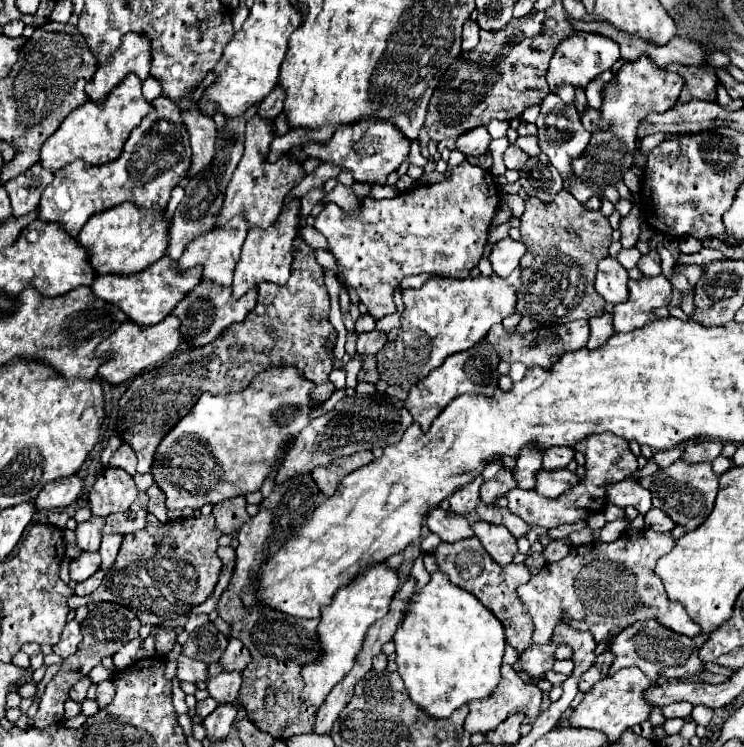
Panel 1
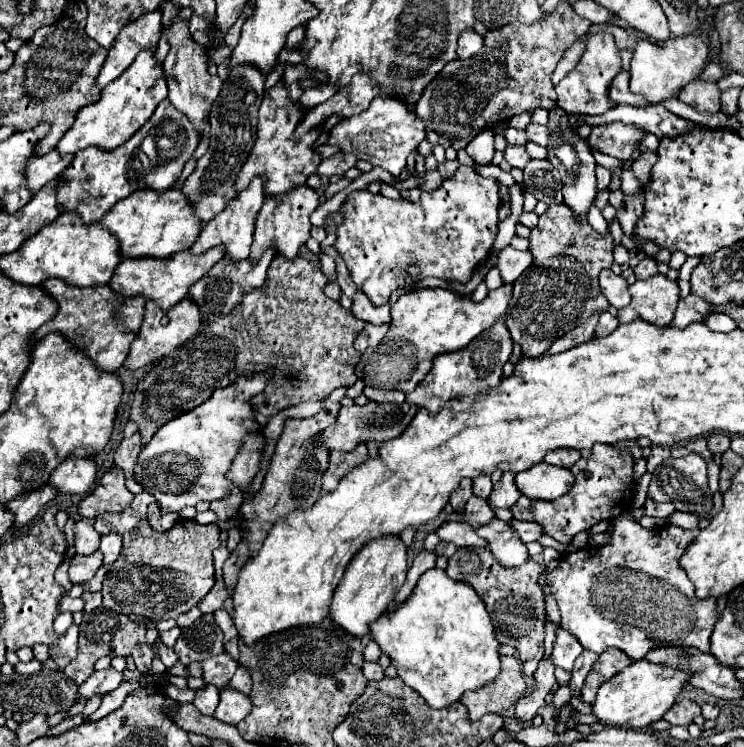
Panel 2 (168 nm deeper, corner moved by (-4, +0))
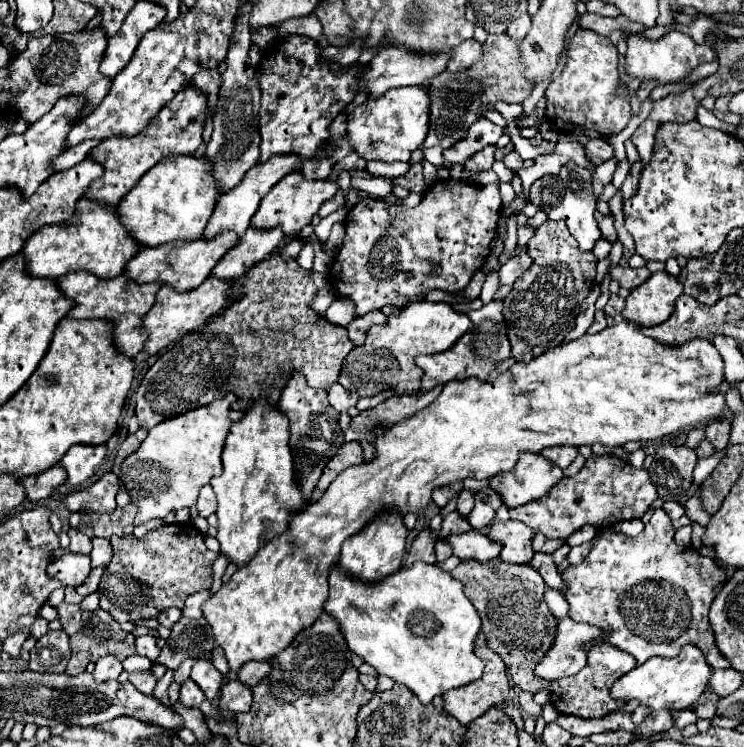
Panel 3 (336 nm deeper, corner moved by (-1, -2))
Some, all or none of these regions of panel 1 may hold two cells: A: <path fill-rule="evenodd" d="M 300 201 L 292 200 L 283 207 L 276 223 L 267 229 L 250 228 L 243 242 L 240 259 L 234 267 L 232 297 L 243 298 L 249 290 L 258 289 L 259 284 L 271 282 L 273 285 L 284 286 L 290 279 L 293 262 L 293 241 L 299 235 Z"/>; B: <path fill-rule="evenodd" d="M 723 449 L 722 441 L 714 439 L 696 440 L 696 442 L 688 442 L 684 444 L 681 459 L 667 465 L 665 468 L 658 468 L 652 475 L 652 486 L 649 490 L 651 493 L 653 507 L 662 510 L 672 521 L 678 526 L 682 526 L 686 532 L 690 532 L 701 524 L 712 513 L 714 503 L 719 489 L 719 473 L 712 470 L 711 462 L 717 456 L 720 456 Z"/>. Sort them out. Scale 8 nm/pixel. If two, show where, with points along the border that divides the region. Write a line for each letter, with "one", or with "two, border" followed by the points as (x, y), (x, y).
A: one
B: two, border (680, 459), (688, 462), (707, 461), (710, 463)

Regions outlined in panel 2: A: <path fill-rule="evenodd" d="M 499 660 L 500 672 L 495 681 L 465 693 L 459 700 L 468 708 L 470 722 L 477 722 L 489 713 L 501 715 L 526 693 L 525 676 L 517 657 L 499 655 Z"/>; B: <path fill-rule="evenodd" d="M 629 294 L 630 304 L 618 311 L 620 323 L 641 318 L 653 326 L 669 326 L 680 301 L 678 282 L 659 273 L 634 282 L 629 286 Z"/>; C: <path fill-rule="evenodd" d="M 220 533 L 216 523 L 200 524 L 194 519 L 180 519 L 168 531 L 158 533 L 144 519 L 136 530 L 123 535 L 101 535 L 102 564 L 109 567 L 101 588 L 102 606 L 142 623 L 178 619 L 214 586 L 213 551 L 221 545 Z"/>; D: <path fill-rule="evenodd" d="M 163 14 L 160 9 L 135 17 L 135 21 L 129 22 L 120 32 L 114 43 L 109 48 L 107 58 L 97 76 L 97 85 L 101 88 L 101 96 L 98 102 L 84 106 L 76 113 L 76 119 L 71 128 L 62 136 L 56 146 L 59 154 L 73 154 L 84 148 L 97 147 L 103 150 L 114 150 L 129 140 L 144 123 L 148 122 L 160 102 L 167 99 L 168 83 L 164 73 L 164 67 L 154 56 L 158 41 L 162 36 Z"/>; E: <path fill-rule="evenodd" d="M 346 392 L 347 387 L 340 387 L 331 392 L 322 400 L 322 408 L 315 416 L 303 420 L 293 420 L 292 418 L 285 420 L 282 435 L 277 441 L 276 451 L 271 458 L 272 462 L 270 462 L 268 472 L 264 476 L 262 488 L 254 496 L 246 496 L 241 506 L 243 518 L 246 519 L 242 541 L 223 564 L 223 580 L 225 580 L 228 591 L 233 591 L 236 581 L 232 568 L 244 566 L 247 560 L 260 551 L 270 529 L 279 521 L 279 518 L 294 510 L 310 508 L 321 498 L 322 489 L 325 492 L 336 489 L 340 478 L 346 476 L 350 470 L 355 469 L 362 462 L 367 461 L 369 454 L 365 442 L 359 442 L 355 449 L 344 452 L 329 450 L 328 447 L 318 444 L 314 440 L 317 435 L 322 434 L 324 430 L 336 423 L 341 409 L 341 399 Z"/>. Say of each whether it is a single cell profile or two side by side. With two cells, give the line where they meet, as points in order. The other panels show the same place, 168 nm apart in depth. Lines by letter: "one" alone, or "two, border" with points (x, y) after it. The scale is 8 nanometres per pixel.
A: one
B: one
C: two, border (122, 535), (119, 555), (108, 566)
D: two, border (153, 51), (149, 48), (142, 49), (114, 80), (101, 89)
E: two, border (331, 450), (328, 455), (328, 465), (321, 475), (320, 486), (322, 488)

